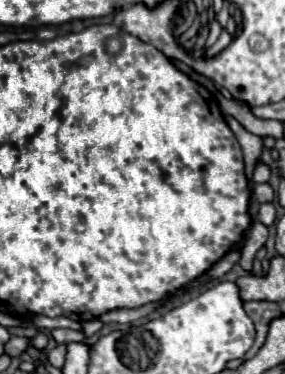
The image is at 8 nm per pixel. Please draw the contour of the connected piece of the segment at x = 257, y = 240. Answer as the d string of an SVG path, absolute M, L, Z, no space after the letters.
M260 221L254 223L254 225L252 225L252 231L250 231L250 237L248 237L248 241L244 243L244 247L242 247L240 267L242 267L244 271L252 271L252 261L254 261L256 253L264 247L266 237L268 237L268 229L266 229L266 225L262 225Z

